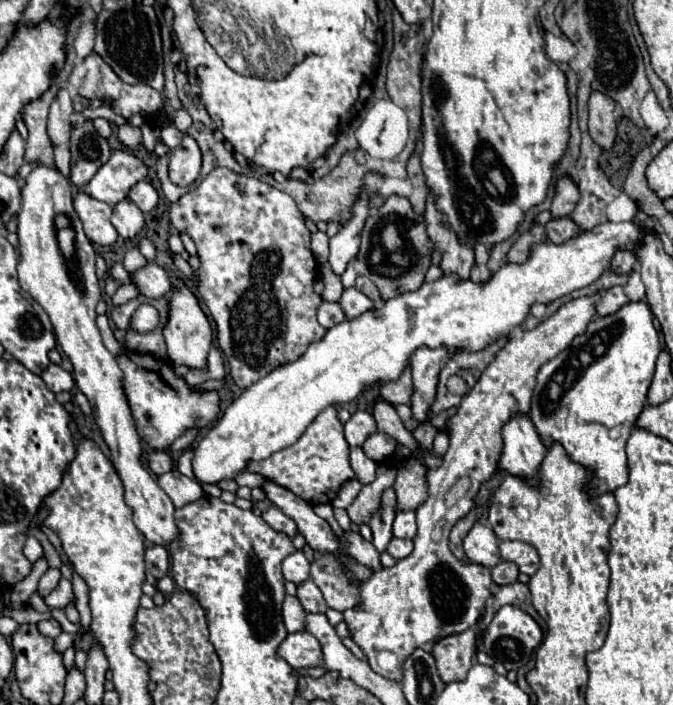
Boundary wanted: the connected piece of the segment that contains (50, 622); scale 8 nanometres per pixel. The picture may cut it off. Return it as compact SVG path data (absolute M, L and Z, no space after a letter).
M43 619L43 621L39 621L37 623L37 627L39 627L39 631L43 633L43 635L47 635L47 637L57 637L63 629L61 629L61 625L55 621L55 619Z

